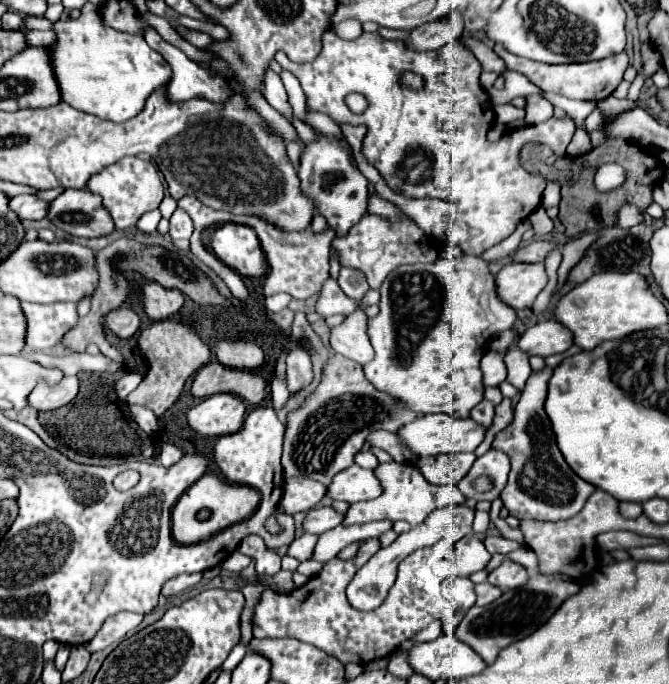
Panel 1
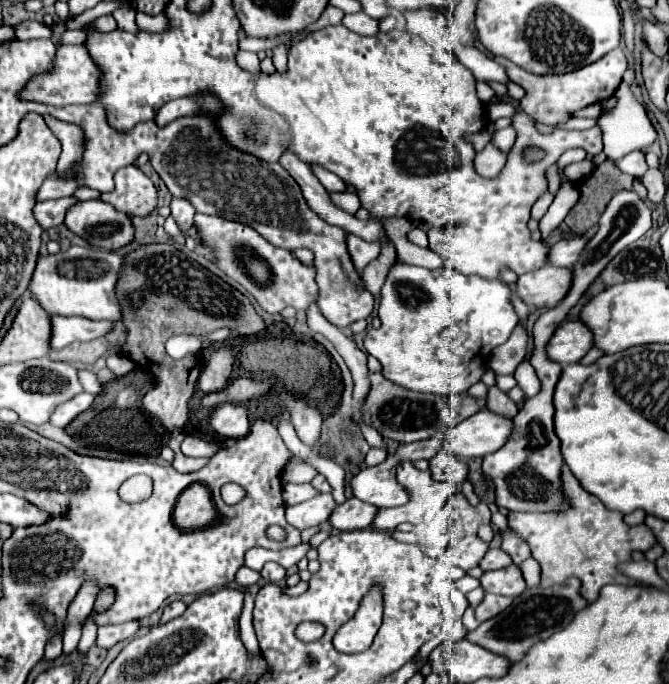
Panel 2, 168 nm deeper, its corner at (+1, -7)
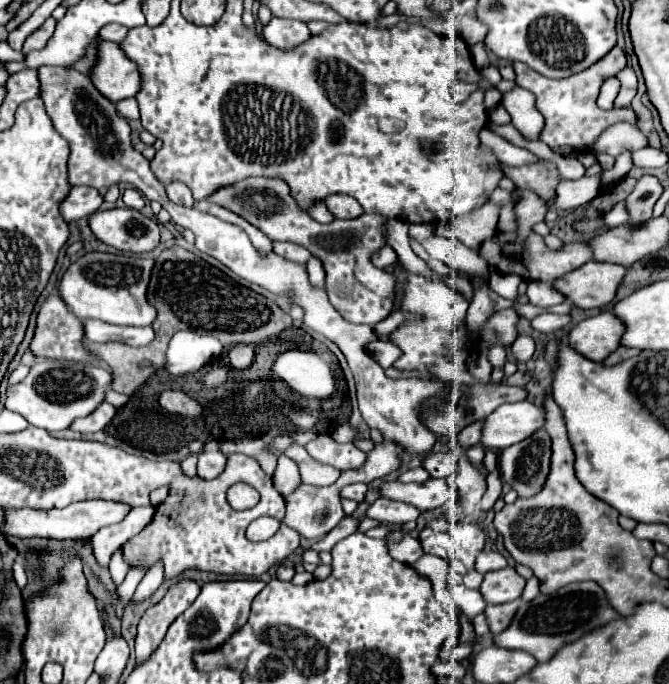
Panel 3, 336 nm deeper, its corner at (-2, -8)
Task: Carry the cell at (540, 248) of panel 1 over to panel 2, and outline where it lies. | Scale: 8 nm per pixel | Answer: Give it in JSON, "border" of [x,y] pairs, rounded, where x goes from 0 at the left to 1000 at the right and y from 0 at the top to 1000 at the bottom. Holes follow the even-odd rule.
{"border":[[[865,345],[865,348],[830,354],[824,360],[824,368],[821,368],[821,386],[827,386],[827,389],[857,389],[859,380],[868,374],[877,351],[880,348]]]}

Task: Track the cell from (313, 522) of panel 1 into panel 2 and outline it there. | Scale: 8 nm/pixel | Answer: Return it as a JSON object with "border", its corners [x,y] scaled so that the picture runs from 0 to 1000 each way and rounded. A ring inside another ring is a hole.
{"border":[[[522,728],[495,751],[492,760],[501,775],[540,775],[555,769],[555,760],[561,760],[561,749],[567,749],[567,743]]]}

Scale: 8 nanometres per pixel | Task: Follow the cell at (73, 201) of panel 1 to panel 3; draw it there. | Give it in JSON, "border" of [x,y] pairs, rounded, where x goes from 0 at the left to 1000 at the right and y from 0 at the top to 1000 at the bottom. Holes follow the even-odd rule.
{"border":[[[149,306],[132,317],[132,329],[146,352],[188,370],[227,367],[239,352],[236,329],[200,306]]]}

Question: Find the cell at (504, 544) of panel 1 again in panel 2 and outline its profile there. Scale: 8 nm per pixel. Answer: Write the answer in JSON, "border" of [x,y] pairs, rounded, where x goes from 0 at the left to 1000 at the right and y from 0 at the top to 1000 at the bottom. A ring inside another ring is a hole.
{"border":[[[731,801],[731,807],[716,822],[716,827],[722,833],[743,833],[743,830],[755,830],[761,825],[767,825],[767,822],[764,822],[764,816],[749,801]]]}

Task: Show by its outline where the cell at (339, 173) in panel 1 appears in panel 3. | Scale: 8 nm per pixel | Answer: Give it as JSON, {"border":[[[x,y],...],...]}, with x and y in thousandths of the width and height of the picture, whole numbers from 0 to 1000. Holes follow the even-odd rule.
{"border":[[[571,361],[565,364],[556,379],[553,379],[562,390],[577,390],[577,387],[586,387],[592,382],[592,370],[583,364],[583,361]]]}

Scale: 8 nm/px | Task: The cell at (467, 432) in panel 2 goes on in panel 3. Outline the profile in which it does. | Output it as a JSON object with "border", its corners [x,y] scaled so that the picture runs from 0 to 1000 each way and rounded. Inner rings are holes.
{"border":[[[792,586],[747,592],[738,604],[732,604],[720,615],[717,651],[723,656],[747,659],[792,639],[792,633],[810,624],[810,615],[813,615],[810,592],[798,592]]]}

